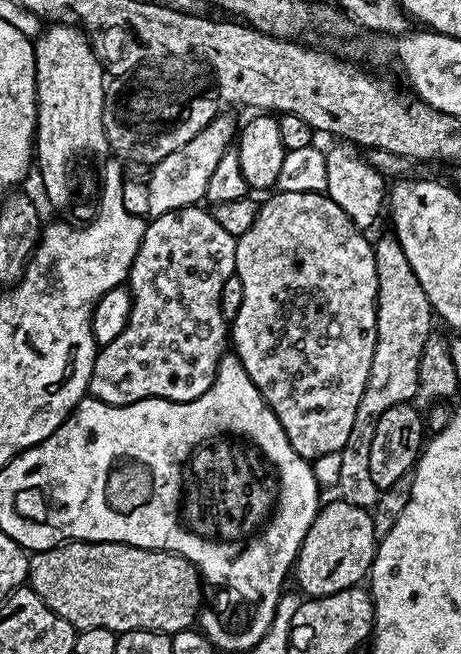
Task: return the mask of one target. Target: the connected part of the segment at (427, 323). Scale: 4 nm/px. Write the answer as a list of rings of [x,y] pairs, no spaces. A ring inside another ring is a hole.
[[[387,235],[380,241],[377,239],[374,244],[378,266],[374,360],[370,362],[370,376],[366,378],[362,402],[358,402],[358,414],[354,414],[350,438],[346,438],[346,446],[340,452],[342,466],[339,467],[336,484],[339,499],[369,510],[376,505],[381,494],[381,489],[376,488],[374,480],[370,478],[370,442],[374,442],[374,426],[378,426],[378,418],[382,418],[390,406],[416,400],[422,346],[426,346],[434,332],[434,313],[426,298],[426,290],[422,290],[418,274],[410,270],[410,262],[406,262],[406,254],[402,254],[402,246],[395,235]]]

